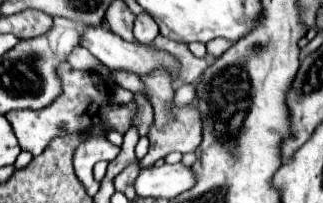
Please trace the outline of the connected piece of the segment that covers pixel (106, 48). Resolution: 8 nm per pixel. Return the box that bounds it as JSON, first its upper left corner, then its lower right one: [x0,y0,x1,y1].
[81,27,179,77]

